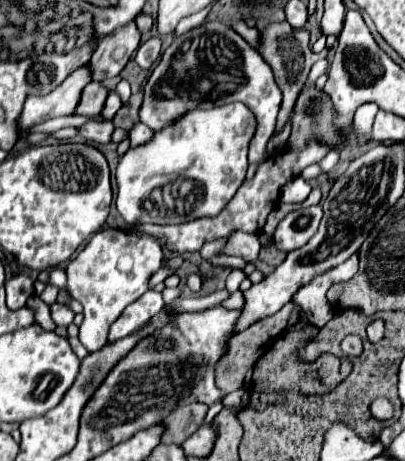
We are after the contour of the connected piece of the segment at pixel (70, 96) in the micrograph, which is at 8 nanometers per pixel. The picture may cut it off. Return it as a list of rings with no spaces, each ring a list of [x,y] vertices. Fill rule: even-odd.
[[[86,66],[74,70],[56,90],[46,96],[30,96],[24,104],[24,110],[18,118],[18,134],[24,138],[28,128],[42,124],[50,118],[58,116],[72,116],[74,108],[78,106],[82,88],[90,82],[90,70]]]

